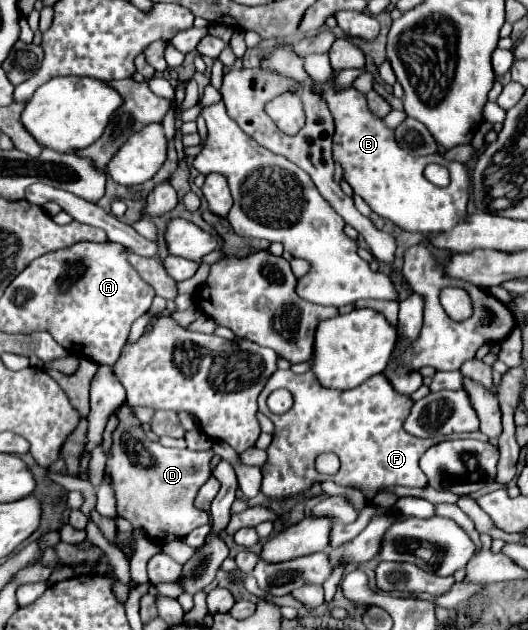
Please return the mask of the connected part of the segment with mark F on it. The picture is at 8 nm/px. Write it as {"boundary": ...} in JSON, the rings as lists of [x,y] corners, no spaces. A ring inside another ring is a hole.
{"boundary":[[[291,369],[275,371],[259,395],[259,411],[275,425],[273,441],[267,449],[267,463],[261,467],[261,493],[269,499],[283,501],[329,479],[337,485],[359,489],[369,505],[385,487],[427,487],[419,457],[431,447],[431,437],[419,439],[403,429],[411,407],[411,397],[397,393],[387,375],[373,375],[363,387],[355,387],[355,391],[327,391],[315,383],[311,371],[303,375],[295,375]],[[277,387],[291,391],[295,401],[283,415],[271,413],[265,403],[269,393]],[[327,451],[335,453],[341,461],[341,469],[331,477],[315,471],[315,457]]]}

